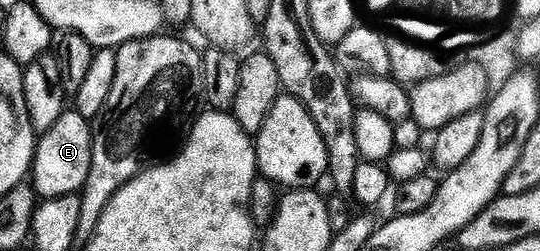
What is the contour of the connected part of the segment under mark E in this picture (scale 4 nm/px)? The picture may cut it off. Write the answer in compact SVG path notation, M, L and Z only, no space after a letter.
M69 108L46 134L37 139L37 150L33 153L31 185L41 200L63 198L85 189L85 181L91 172L91 144L93 128L90 119Z

